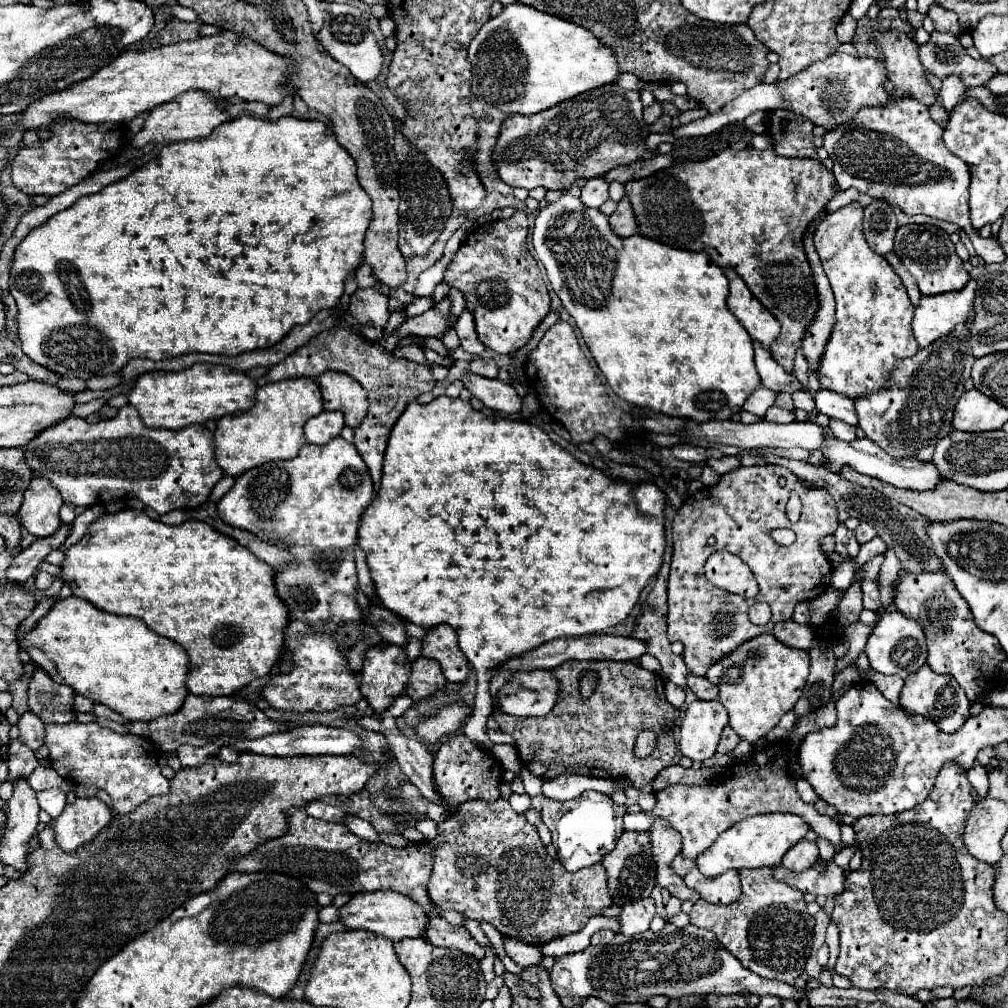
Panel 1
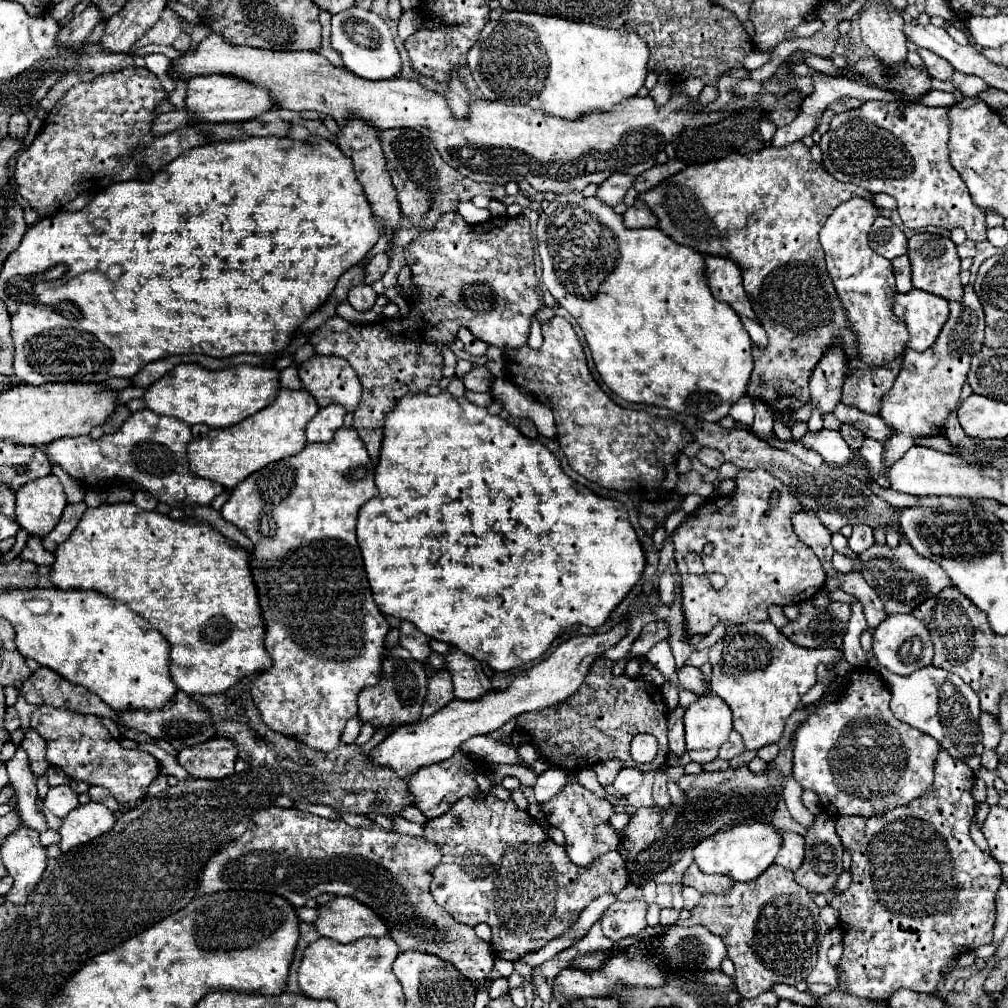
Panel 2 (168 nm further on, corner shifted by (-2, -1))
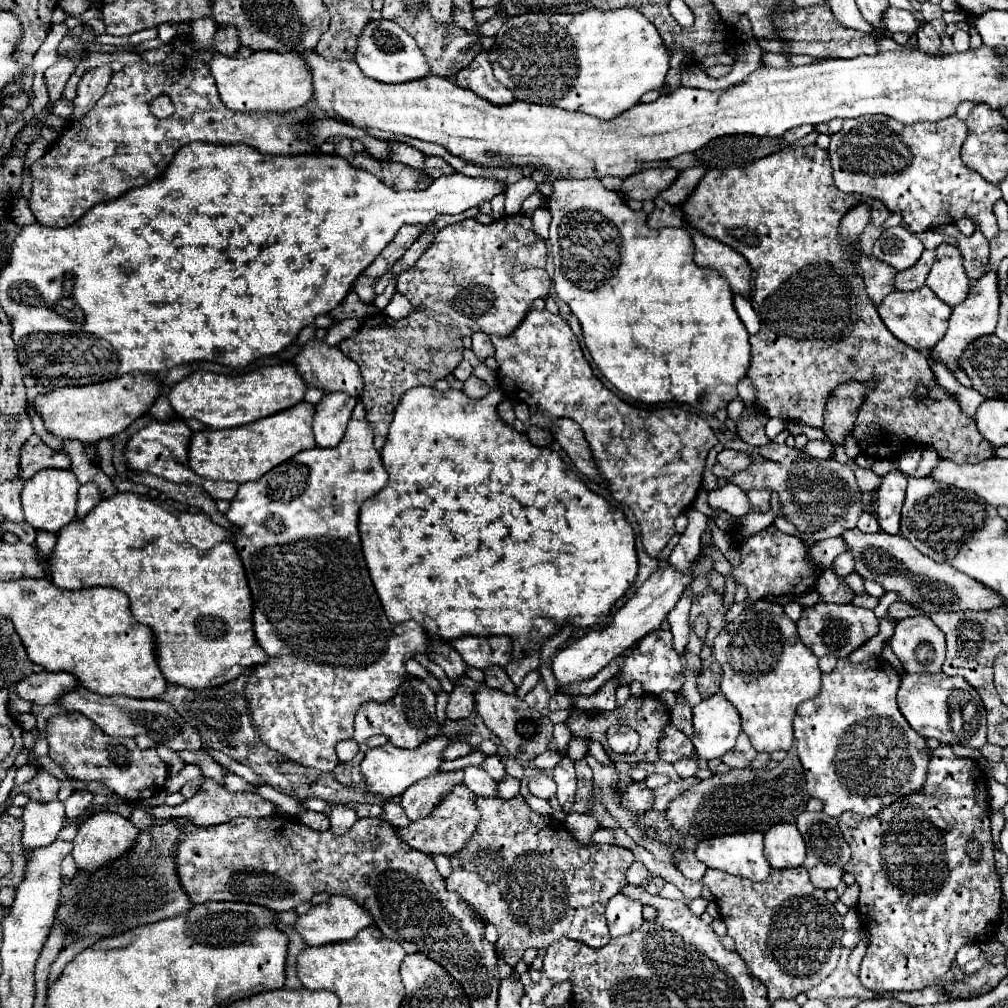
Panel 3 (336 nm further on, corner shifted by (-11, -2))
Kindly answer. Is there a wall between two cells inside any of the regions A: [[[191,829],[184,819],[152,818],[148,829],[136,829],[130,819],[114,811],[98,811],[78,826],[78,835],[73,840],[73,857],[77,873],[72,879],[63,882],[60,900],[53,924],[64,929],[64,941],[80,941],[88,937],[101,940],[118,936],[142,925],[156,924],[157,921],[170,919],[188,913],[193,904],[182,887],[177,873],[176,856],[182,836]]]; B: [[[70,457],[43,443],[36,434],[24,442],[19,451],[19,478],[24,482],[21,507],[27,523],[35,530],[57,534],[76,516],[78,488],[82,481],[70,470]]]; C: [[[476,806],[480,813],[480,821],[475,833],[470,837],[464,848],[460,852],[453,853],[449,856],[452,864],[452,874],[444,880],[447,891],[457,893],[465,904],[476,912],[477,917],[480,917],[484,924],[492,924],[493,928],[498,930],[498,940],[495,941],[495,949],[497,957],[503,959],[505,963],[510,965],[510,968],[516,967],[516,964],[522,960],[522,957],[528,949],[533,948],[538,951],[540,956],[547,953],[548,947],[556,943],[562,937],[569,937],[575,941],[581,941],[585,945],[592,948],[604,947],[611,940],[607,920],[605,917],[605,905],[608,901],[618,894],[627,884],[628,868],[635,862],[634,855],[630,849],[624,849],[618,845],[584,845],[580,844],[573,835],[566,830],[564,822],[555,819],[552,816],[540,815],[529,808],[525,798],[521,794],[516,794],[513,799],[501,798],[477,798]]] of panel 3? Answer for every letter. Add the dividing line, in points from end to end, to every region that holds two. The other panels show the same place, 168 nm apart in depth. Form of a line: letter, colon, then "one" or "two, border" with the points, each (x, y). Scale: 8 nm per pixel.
A: two, border (139, 831), (131, 846), (114, 859), (91, 871), (77, 870)
B: two, border (69, 469), (46, 468), (39, 470), (25, 481)
C: one

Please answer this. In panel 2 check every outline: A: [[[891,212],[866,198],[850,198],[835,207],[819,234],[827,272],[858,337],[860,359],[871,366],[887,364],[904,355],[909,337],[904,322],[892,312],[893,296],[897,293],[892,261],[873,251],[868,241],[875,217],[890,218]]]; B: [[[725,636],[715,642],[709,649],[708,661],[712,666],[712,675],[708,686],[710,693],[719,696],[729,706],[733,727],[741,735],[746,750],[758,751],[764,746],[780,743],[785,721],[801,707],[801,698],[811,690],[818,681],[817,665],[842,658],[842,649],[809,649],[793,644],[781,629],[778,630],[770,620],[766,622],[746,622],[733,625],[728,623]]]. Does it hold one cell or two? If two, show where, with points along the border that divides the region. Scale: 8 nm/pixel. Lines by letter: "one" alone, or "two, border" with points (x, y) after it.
A: one
B: one

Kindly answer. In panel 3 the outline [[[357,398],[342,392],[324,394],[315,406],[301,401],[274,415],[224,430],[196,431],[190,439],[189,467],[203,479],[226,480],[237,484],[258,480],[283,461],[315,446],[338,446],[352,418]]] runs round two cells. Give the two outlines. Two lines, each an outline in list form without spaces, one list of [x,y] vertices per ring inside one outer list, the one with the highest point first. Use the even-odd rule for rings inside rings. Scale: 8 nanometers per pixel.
[[[342,392],[324,394],[316,405],[312,424],[315,443],[318,447],[338,446],[352,418],[357,398]]]
[[[302,400],[289,409],[241,427],[196,431],[190,439],[189,467],[203,479],[212,481],[226,480],[241,484],[258,480],[276,465],[316,446],[312,428],[314,414],[316,406]]]

